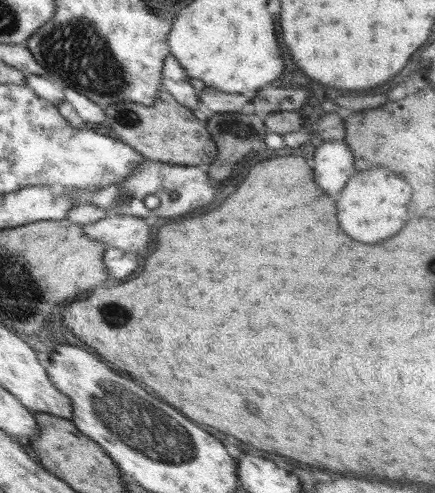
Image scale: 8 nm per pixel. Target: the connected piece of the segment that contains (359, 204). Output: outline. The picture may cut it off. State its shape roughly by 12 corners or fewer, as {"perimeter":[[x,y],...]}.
{"perimeter":[[385,167],[349,179],[337,219],[377,243],[407,223],[411,187]]}

